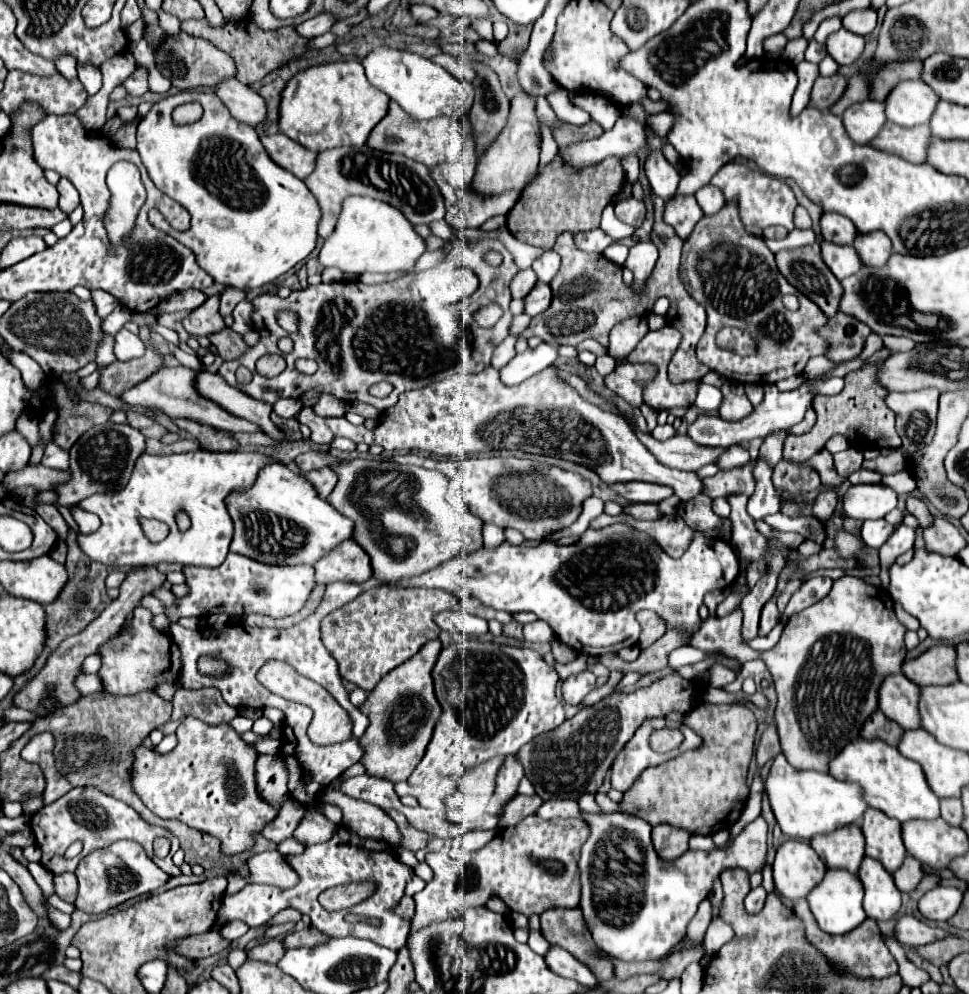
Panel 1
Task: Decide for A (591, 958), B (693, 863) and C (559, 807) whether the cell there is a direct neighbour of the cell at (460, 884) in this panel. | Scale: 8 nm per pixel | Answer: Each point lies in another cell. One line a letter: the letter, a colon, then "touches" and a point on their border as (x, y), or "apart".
A: touches (558, 907)
B: touches (579, 859)
C: touches (558, 818)

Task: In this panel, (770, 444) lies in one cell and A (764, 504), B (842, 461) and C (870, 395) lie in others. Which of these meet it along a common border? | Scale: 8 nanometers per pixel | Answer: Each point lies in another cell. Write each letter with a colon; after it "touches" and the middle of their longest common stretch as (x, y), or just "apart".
A: touches (765, 462)
B: apart
C: touches (782, 446)

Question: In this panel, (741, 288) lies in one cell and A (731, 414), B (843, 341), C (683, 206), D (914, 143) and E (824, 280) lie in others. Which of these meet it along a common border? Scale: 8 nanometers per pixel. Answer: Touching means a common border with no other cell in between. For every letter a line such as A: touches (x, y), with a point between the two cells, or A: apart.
A: touches (734, 381)
B: touches (828, 341)
C: touches (698, 222)
D: apart
E: touches (797, 289)

